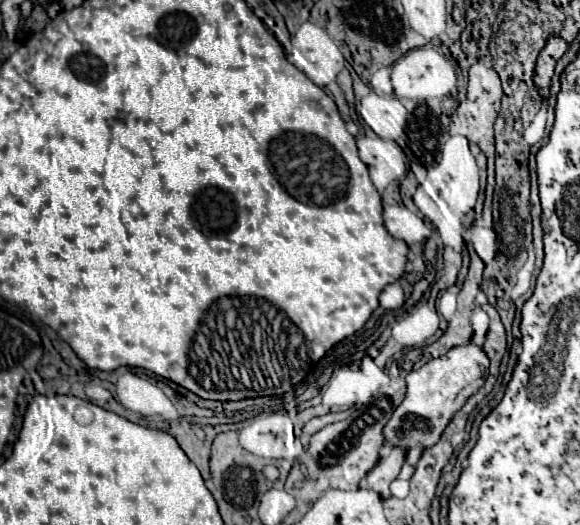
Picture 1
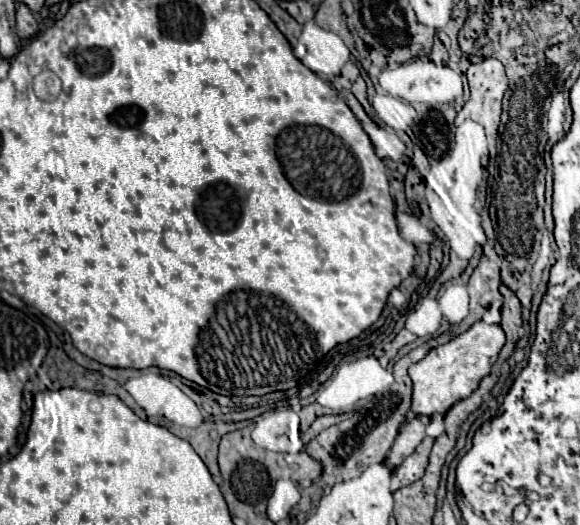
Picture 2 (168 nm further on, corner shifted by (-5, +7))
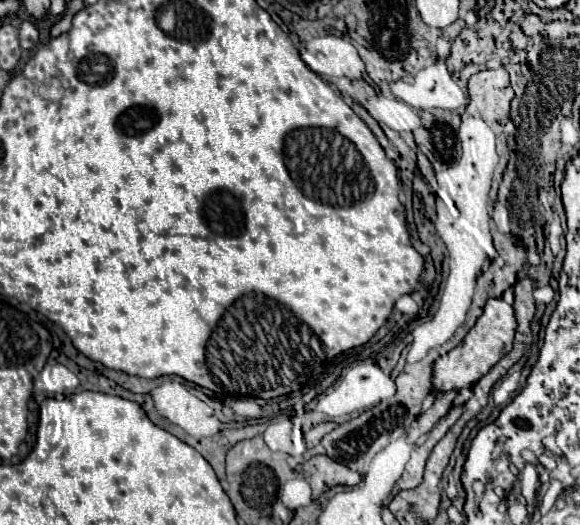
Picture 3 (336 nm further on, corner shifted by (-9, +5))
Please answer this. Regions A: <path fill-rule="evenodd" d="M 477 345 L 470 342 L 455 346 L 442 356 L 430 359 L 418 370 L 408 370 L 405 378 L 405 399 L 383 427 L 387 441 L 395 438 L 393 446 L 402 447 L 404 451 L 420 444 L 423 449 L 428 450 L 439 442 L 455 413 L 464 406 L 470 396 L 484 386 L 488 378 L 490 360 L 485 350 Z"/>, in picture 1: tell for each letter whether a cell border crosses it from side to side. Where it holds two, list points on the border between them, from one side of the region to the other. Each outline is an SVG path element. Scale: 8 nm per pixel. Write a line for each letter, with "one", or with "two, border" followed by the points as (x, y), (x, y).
A: one

